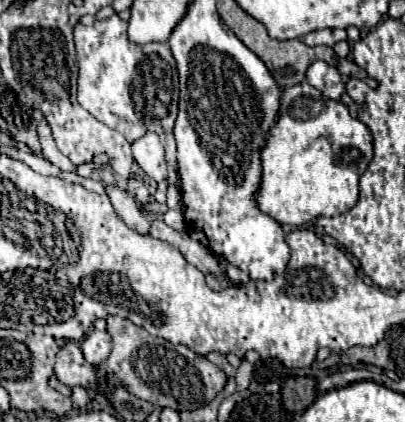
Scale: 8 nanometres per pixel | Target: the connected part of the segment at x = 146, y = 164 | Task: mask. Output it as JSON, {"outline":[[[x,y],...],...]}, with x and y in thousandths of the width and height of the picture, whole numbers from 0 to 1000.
{"outline":[[[358,315],[323,348],[328,348],[328,377],[373,424],[383,424],[388,434],[412,424],[407,358],[388,315]]]}

